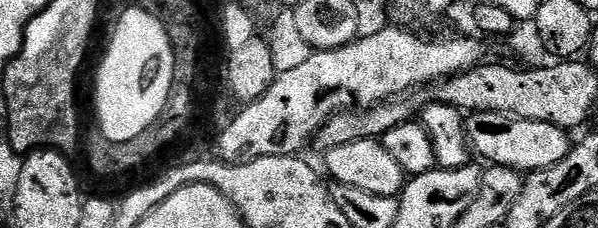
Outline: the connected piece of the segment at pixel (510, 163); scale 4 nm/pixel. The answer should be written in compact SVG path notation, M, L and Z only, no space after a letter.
M480 111L469 114L464 121L466 139L470 148L490 165L503 165L519 171L533 171L552 167L568 155L572 148L567 130L556 127L551 121L519 121L510 113Z

